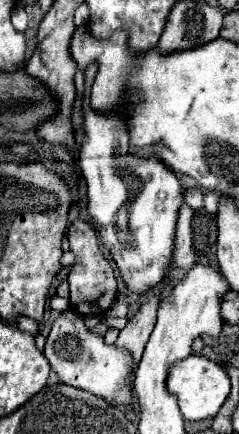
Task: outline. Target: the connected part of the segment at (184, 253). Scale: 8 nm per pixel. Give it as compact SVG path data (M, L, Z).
M182 204L176 224L176 252L174 252L174 264L182 272L188 272L196 264L196 256L192 250L192 230L190 230L192 216L194 216L192 208Z

